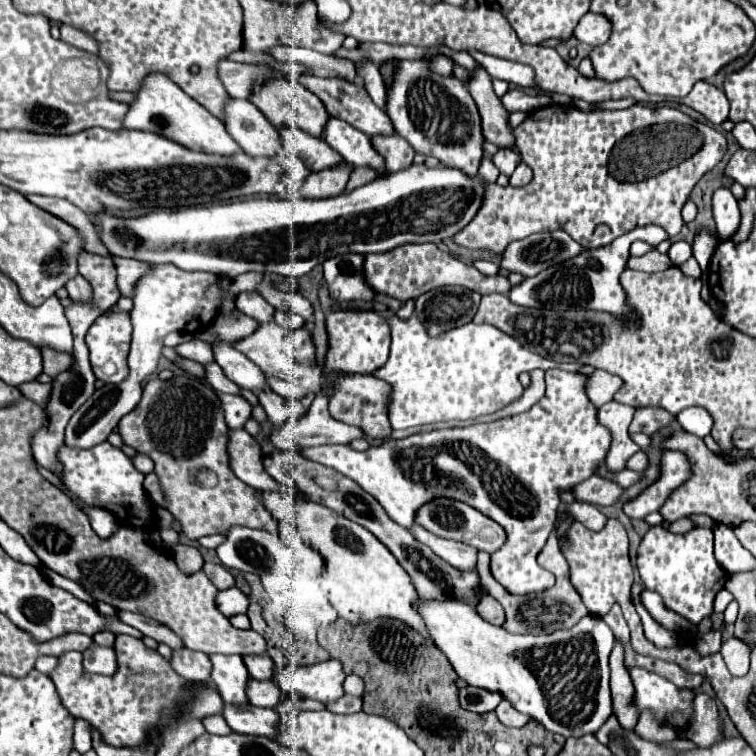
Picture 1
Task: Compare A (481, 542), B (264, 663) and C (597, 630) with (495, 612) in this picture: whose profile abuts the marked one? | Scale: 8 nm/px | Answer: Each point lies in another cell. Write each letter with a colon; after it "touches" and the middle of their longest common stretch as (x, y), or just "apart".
A: apart
B: apart
C: touches (486, 619)

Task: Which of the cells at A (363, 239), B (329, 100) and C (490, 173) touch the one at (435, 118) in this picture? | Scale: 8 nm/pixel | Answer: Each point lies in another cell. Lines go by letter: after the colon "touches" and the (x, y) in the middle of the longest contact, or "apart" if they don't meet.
A: touches (459, 169)
B: touches (389, 120)
C: touches (479, 164)

